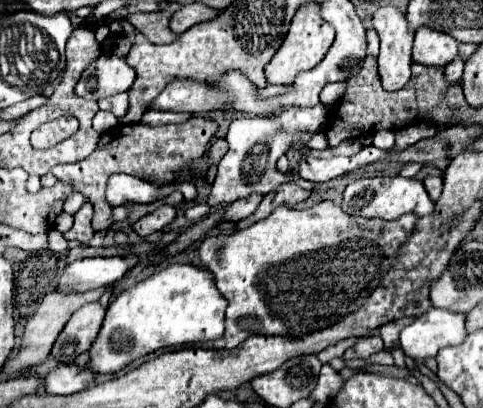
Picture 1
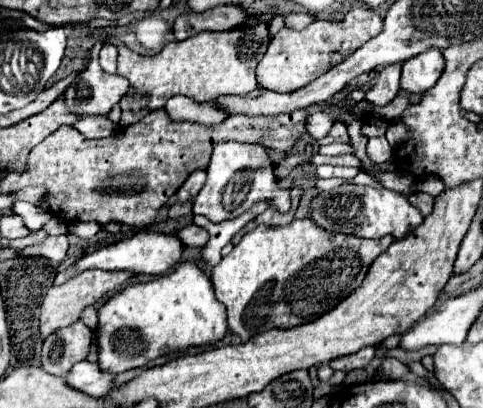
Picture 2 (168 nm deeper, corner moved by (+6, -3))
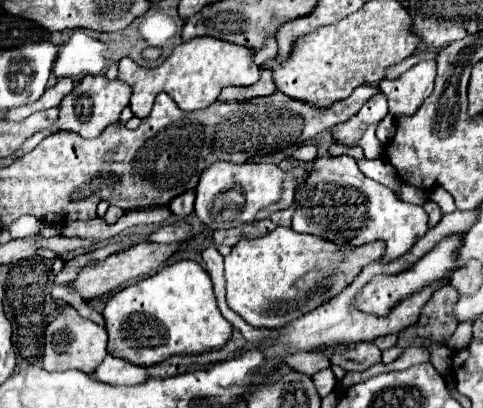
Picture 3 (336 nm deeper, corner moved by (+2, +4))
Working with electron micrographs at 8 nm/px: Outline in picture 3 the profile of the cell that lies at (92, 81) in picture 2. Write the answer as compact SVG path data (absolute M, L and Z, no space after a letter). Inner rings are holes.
M101 74L101 76L83 76L81 82L77 82L77 86L61 100L61 104L59 104L61 114L59 114L59 120L53 124L53 128L37 132L11 156L20 158L28 154L47 137L47 134L57 132L57 130L69 130L69 132L81 134L83 138L95 138L95 136L99 136L109 124L119 122L119 114L121 114L121 110L129 104L129 98L131 98L131 88L129 88L127 84L121 84L121 80L109 80L109 78L105 78L103 74Z

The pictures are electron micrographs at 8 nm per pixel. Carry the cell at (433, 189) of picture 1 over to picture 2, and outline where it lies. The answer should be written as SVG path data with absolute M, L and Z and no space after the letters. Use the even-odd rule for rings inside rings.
M413 193L413 195L409 195L407 199L409 199L409 203L411 203L413 207L417 207L417 209L421 211L423 217L427 217L427 215L431 213L433 201L435 201L435 199L433 199L431 195L427 195L427 193Z

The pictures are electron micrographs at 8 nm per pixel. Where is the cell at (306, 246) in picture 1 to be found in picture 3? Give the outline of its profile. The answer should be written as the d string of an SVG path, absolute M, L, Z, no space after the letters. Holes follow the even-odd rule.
M283 226L261 238L241 238L231 254L225 256L227 304L253 328L283 328L291 320L341 294L341 290L347 288L367 264L379 260L383 252L383 240L351 248L349 244L333 244Z

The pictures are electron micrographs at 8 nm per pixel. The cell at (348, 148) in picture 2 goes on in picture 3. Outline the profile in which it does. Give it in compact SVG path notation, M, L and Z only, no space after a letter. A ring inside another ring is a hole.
M375 124L373 128L365 128L365 130L361 132L361 138L359 138L357 144L355 144L355 146L359 146L359 148L363 150L365 158L371 158L371 160L381 156L381 144L379 144L375 132L377 132L377 124Z

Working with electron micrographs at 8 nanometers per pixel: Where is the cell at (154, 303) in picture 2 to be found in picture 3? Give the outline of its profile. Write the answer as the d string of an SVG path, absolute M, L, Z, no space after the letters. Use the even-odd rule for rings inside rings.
M179 260L155 276L115 292L105 304L103 318L109 334L109 354L137 366L153 366L173 354L217 350L233 332L217 306L209 274L193 260Z

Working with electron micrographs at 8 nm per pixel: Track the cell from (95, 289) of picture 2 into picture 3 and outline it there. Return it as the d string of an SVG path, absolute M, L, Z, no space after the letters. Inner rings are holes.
M137 244L129 250L123 250L123 252L117 252L105 260L91 260L79 274L77 278L71 282L73 290L79 292L79 296L87 302L87 300L93 300L97 296L103 296L111 290L115 290L117 286L137 278L137 276L147 276L149 272L157 270L175 250L179 250L177 244Z

